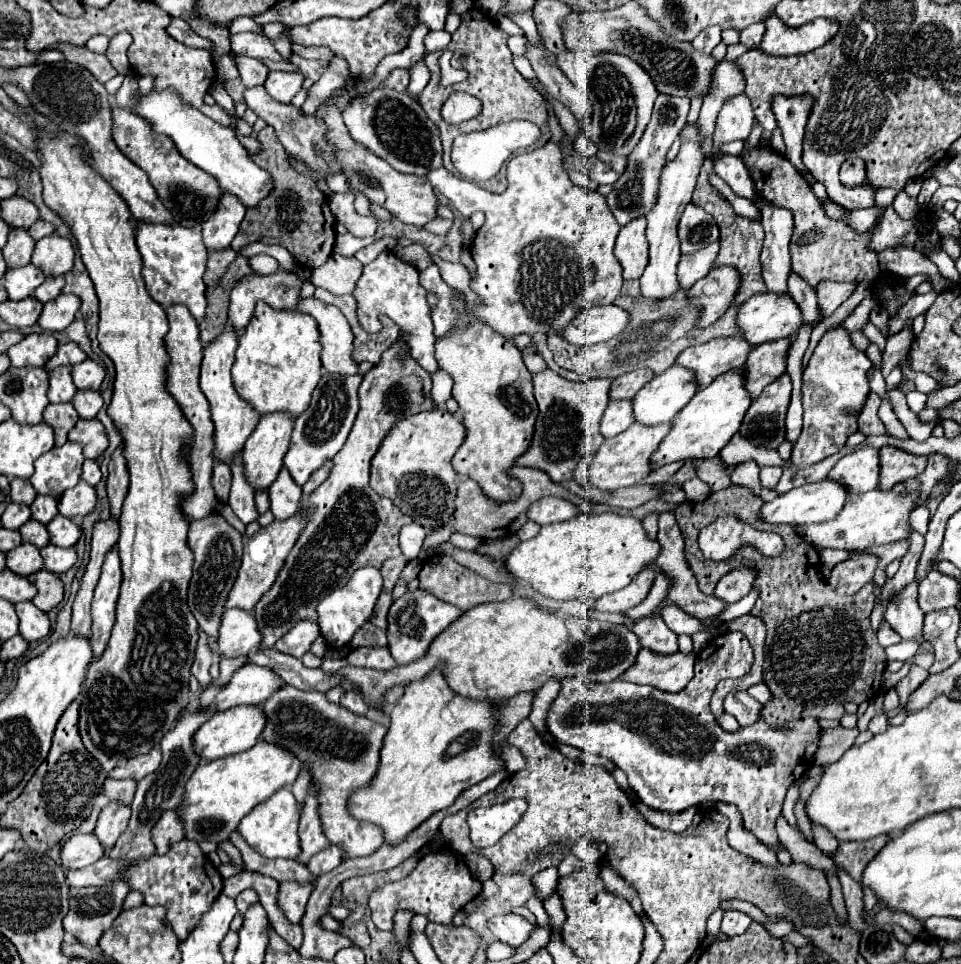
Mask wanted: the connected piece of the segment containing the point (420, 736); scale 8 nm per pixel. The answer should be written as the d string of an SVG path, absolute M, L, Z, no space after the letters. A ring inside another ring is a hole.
M440 670L430 672L426 678L412 682L404 688L402 700L398 700L390 712L390 728L384 736L384 746L380 750L380 770L372 778L372 784L358 788L348 800L348 812L352 818L360 822L376 824L384 834L384 844L396 846L400 844L414 828L418 828L426 818L434 812L448 808L456 800L460 792L470 788L472 784L484 780L500 766L504 768L502 754L494 754L494 714L496 708L486 702L476 702L458 696L456 692L444 684L444 676Z

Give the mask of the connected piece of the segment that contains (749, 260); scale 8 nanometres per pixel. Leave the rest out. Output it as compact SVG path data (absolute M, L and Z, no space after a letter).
M704 160L702 168L700 168L700 174L698 174L698 182L696 182L696 188L694 188L692 202L700 204L720 226L720 252L718 252L718 258L714 260L714 266L716 268L732 266L732 268L738 270L740 286L738 286L734 304L744 304L750 296L766 292L766 286L764 286L764 280L762 280L762 268L760 268L760 248L762 248L764 232L762 232L762 228L758 228L758 222L736 216L730 202L724 200L722 196L718 196L718 192L708 182L708 174L712 174L712 170L714 170L714 164L710 160Z

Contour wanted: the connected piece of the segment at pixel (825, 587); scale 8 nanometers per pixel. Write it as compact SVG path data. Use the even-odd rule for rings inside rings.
M730 486L720 492L712 492L704 502L686 502L676 508L676 522L686 542L686 556L690 568L698 580L698 588L704 594L712 594L716 582L742 566L750 566L756 570L754 590L762 596L752 616L760 616L768 628L766 634L766 650L764 650L764 682L770 680L772 700L764 706L764 718L772 726L782 726L790 720L798 720L804 708L812 708L816 704L832 704L832 702L868 702L872 690L878 692L880 676L886 668L884 648L876 640L876 632L870 626L870 612L874 608L872 588L874 584L866 584L854 596L840 596L830 588L828 582L820 578L820 556L818 550L806 544L790 526L770 524L770 532L776 532L784 540L784 552L776 558L756 556L754 552L740 552L724 562L712 562L704 558L696 540L700 528L712 524L722 516L736 516L744 522L760 522L756 514L764 502L750 494L748 488Z

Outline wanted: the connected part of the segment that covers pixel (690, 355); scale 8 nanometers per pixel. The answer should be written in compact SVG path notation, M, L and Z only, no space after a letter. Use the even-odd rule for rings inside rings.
M718 338L700 346L690 346L682 350L676 358L676 366L688 368L694 372L694 380L698 388L708 386L714 378L746 362L752 346L746 344L744 338Z

